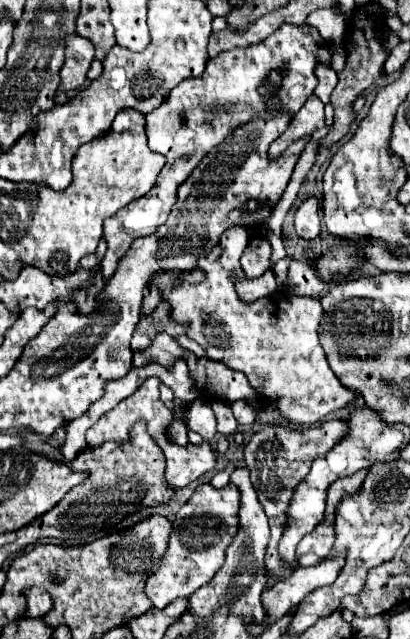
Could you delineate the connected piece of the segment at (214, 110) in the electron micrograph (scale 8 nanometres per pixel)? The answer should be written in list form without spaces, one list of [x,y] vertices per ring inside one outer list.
[[[282,25],[266,41],[254,47],[226,51],[210,59],[200,77],[184,79],[180,87],[172,89],[168,101],[146,115],[148,147],[156,153],[162,153],[168,161],[148,195],[136,199],[134,203],[106,219],[104,239],[108,243],[108,249],[104,259],[100,261],[100,273],[104,281],[114,275],[118,261],[126,255],[136,237],[152,235],[152,231],[156,231],[156,227],[166,221],[172,203],[176,203],[176,189],[180,187],[180,183],[184,183],[184,179],[188,179],[188,175],[196,169],[204,155],[236,127],[248,123],[252,117],[260,117],[266,113],[266,105],[258,93],[258,87],[264,83],[264,79],[268,79],[268,73],[274,69],[284,71],[282,87],[280,91],[276,91],[276,95],[280,97],[284,111],[296,113],[306,103],[308,95],[314,93],[318,81],[314,75],[314,67],[318,61],[330,63],[330,47],[326,47],[326,41],[320,37],[318,29],[310,25]]]

